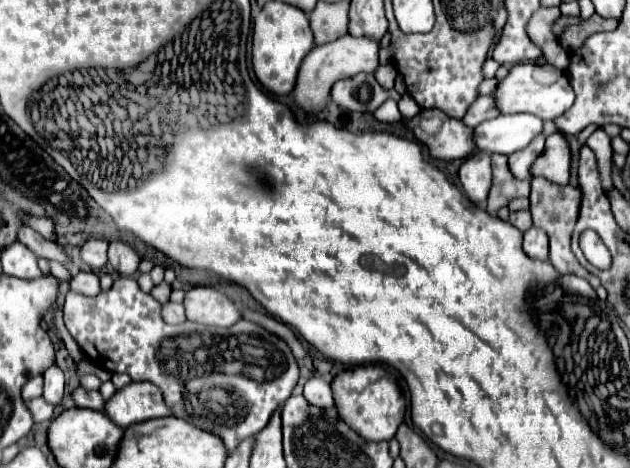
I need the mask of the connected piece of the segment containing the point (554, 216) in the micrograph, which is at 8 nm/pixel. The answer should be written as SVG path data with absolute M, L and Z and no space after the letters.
M533 177L533 181L531 181L531 215L533 215L533 225L543 229L549 235L549 245L551 245L549 261L555 265L555 269L559 273L573 273L573 275L585 277L597 289L601 285L601 281L595 275L591 275L585 267L581 267L571 251L571 235L573 235L575 221L579 219L581 195L583 193L579 193L579 187L555 185L555 183L547 181L545 177Z

